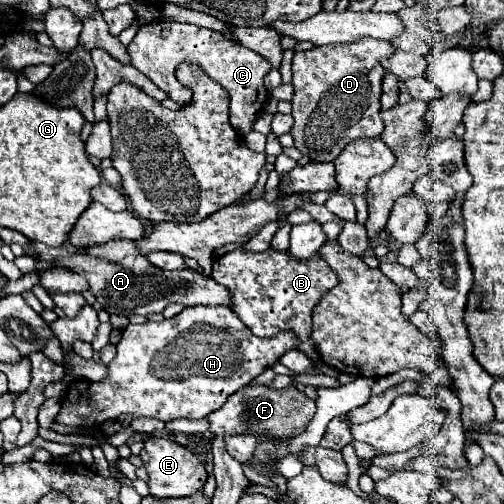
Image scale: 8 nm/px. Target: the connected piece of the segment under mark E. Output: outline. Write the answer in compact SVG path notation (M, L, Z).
M150 437L144 441L144 449L140 453L144 469L148 471L148 489L150 495L156 497L188 497L200 491L208 479L204 465L190 453L186 447L178 445L166 437Z

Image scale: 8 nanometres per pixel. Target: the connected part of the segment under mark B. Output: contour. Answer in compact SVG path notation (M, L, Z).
M236 249L230 251L228 257L220 257L212 269L212 277L232 291L232 309L254 335L268 337L282 329L292 329L300 339L296 349L306 353L310 359L320 361L310 337L312 309L322 295L336 285L336 275L318 255L314 255L310 261L294 261L288 257L288 253L270 249L264 253L246 253Z

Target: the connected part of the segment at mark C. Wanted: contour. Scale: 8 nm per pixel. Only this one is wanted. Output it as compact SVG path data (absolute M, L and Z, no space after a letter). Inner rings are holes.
M154 21L138 29L136 37L128 45L128 53L130 53L132 65L138 71L150 77L160 89L170 93L170 99L182 105L188 105L192 101L192 89L182 85L176 79L176 67L180 63L198 65L208 77L212 77L228 91L230 103L232 103L232 127L240 135L252 129L252 121L256 113L262 111L266 105L268 91L264 87L264 77L272 69L272 63L268 63L268 59L260 59L256 51L226 39L218 31L198 27L198 25L188 25L188 23L176 23L176 21Z

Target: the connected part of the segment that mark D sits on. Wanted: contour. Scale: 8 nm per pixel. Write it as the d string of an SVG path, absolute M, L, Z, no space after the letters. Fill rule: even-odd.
M364 37L356 43L322 45L310 51L298 51L292 63L292 137L296 149L312 161L328 163L354 139L380 137L384 123L380 119L380 95L384 71L380 59L392 55L392 43Z

